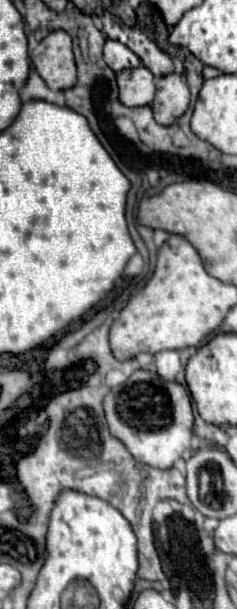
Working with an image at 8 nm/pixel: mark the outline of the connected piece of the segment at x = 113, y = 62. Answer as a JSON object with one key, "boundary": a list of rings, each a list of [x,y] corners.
{"boundary":[[[107,40],[107,42],[105,42],[103,58],[105,58],[107,66],[109,66],[113,72],[133,70],[133,68],[139,68],[139,66],[141,66],[139,56],[133,54],[125,44],[115,42],[115,40]]]}

